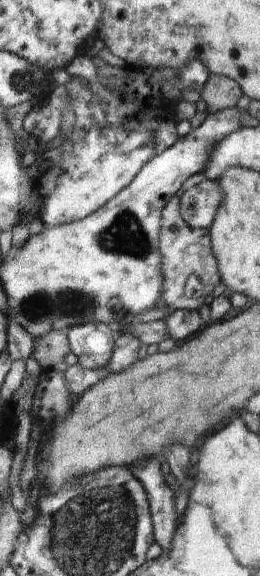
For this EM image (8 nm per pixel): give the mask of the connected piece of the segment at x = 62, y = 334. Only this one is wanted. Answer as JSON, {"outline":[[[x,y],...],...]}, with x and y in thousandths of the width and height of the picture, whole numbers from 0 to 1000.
{"outline":[[[196,575],[177,582],[154,583],[127,590],[131,609],[119,620],[138,623],[138,627],[158,634],[165,644],[185,641],[208,641],[223,630],[250,627],[250,620],[273,613],[265,604],[265,592],[258,590],[254,575]]]}

